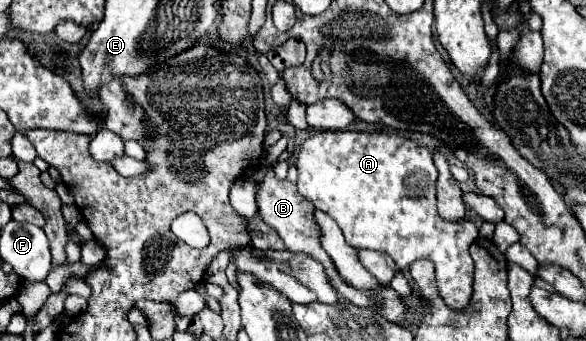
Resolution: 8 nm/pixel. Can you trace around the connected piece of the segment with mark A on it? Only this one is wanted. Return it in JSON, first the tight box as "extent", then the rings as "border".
{"extent":[296,131,479,309],"border":[[[316,131],[314,135],[310,135],[300,151],[298,151],[298,161],[296,161],[296,167],[298,167],[298,191],[302,193],[304,199],[310,199],[310,203],[314,203],[316,209],[322,209],[324,213],[328,213],[336,223],[338,227],[342,229],[346,241],[356,247],[356,249],[374,249],[374,251],[382,251],[386,255],[390,255],[396,265],[404,271],[408,269],[410,263],[414,263],[416,259],[430,259],[435,266],[436,281],[438,289],[440,289],[440,295],[442,299],[454,307],[454,309],[462,309],[468,305],[468,299],[470,299],[470,289],[472,289],[472,283],[474,279],[474,262],[470,256],[470,246],[478,239],[479,230],[472,221],[458,221],[458,223],[450,223],[450,221],[442,221],[442,217],[438,215],[438,209],[436,209],[436,177],[438,177],[438,171],[434,167],[434,161],[432,161],[432,153],[428,151],[428,147],[422,147],[418,145],[416,141],[404,137],[404,135],[398,135],[398,133],[362,133],[362,131]]]}

